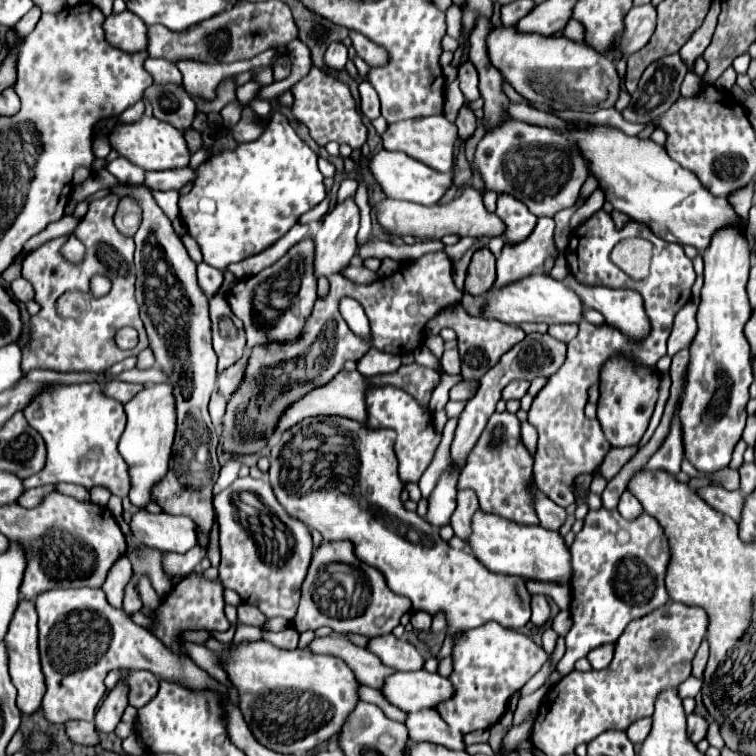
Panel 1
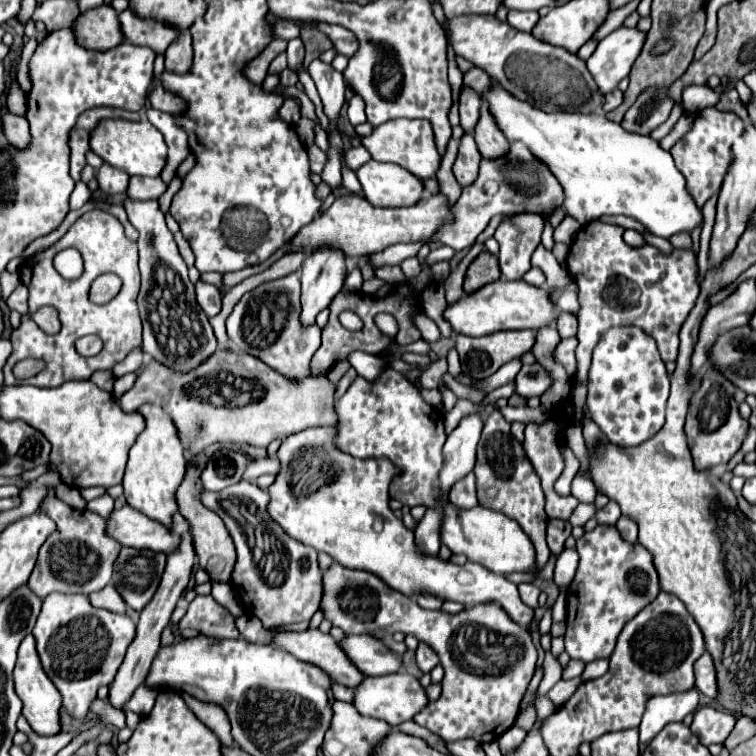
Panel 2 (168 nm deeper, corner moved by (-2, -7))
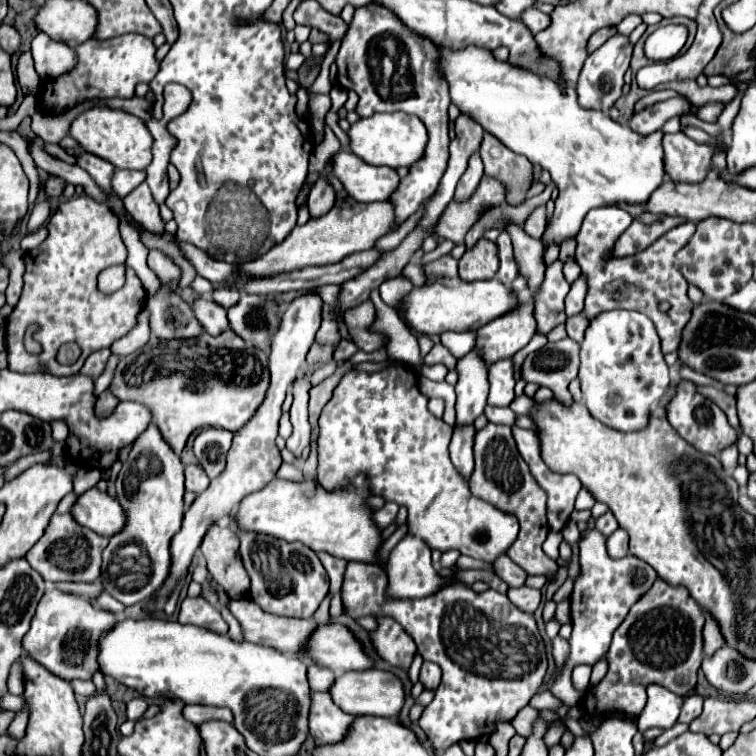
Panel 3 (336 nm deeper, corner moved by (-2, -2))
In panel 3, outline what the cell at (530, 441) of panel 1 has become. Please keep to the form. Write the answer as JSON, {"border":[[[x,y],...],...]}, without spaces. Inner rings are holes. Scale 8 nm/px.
{"border":[[[486,406],[484,414],[486,414],[488,420],[494,422],[494,424],[508,424],[508,426],[514,426],[514,420],[516,420],[516,416],[514,416],[514,412],[512,412],[510,408],[494,408],[494,406]]]}

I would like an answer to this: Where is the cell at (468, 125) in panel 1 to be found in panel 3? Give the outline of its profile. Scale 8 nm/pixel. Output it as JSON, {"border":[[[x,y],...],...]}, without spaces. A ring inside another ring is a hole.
{"border":[[[476,152],[476,154],[472,154],[472,158],[468,160],[468,168],[466,168],[466,172],[462,174],[462,178],[460,178],[458,186],[456,186],[456,194],[454,194],[454,198],[456,198],[458,202],[468,200],[470,194],[476,190],[476,186],[478,186],[482,174],[484,174],[482,160],[480,160],[480,154]]]}

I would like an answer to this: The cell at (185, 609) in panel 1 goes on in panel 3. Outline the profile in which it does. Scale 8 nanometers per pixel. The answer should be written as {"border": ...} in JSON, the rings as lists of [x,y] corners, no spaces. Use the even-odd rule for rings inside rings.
{"border":[[[200,594],[196,598],[184,598],[178,614],[180,624],[194,624],[200,628],[210,628],[216,634],[226,634],[228,624],[222,620],[220,612]]]}

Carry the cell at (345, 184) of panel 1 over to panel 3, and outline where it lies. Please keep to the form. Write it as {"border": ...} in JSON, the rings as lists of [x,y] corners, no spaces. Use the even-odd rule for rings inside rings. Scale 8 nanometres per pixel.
{"border":[[[348,196],[338,198],[328,214],[322,214],[320,218],[310,218],[304,226],[296,226],[282,244],[276,244],[256,260],[242,264],[240,270],[254,276],[270,276],[270,274],[290,272],[306,266],[334,264],[346,258],[348,254],[374,248],[374,244],[382,236],[390,234],[394,226],[396,226],[396,214],[390,202],[362,204],[362,202],[352,202],[352,198]]]}

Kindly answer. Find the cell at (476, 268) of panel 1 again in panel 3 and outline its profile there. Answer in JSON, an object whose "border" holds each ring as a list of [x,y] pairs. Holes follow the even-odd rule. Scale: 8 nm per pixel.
{"border":[[[482,238],[482,240],[478,240],[478,244],[472,250],[466,250],[466,254],[462,256],[460,278],[466,282],[490,280],[496,276],[498,266],[500,266],[498,246],[486,238]]]}

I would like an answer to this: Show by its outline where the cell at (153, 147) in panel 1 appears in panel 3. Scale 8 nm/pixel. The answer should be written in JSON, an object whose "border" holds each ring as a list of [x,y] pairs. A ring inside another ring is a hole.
{"border":[[[96,106],[88,112],[82,112],[72,122],[70,136],[82,146],[82,150],[108,160],[116,168],[146,170],[152,162],[152,134],[148,134],[148,128],[140,118],[136,118],[124,110]]]}

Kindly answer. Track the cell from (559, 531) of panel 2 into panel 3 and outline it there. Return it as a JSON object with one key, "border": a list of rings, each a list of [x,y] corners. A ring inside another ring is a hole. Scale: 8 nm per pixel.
{"border":[[[550,530],[548,532],[548,538],[544,542],[544,552],[552,558],[552,560],[558,560],[558,546],[562,542],[562,532],[554,532]]]}

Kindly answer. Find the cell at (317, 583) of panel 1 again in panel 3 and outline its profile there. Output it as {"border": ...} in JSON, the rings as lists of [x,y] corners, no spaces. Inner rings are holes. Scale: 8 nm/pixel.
{"border":[[[348,562],[342,582],[342,604],[350,618],[362,616],[392,616],[416,642],[418,652],[424,660],[436,662],[442,668],[442,682],[436,690],[434,700],[424,708],[418,726],[426,732],[428,740],[436,750],[446,750],[460,740],[488,738],[494,732],[498,720],[510,722],[518,710],[522,710],[530,698],[538,692],[548,668],[546,650],[536,622],[530,614],[518,610],[504,594],[496,590],[472,592],[468,586],[452,584],[440,590],[436,596],[420,600],[386,598],[386,572],[378,564]]]}

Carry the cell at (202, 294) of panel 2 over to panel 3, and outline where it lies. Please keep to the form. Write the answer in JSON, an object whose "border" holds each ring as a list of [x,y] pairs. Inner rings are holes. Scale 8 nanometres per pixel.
{"border":[[[198,296],[194,300],[194,314],[200,320],[200,324],[206,328],[206,332],[212,336],[218,336],[228,328],[226,310],[214,300],[206,300],[206,298]]]}

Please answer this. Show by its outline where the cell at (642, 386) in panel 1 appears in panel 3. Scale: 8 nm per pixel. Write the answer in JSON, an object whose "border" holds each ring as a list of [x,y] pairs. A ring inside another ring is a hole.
{"border":[[[604,312],[598,314],[586,328],[584,342],[580,344],[580,374],[584,402],[590,414],[602,424],[620,430],[620,432],[640,432],[648,426],[652,406],[664,396],[670,386],[670,368],[664,362],[664,354],[660,350],[660,338],[652,320],[648,320],[640,312]]]}

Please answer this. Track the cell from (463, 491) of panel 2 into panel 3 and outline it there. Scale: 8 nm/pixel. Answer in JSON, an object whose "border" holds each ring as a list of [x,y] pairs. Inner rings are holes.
{"border":[[[474,426],[454,428],[454,436],[450,442],[450,458],[456,470],[462,474],[462,478],[470,480],[474,470],[474,456],[472,456],[472,444],[474,444]]]}

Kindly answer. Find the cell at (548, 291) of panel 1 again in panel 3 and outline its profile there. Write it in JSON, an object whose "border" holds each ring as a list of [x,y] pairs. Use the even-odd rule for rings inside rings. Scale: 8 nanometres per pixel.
{"border":[[[440,278],[434,284],[426,284],[422,288],[412,290],[402,302],[408,302],[404,312],[406,326],[422,334],[442,334],[442,332],[470,332],[480,326],[508,314],[520,306],[518,296],[512,288],[504,286],[498,278],[482,280],[482,282],[462,282],[460,278]]]}

